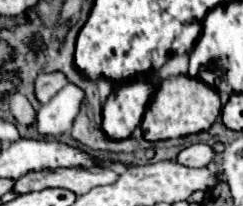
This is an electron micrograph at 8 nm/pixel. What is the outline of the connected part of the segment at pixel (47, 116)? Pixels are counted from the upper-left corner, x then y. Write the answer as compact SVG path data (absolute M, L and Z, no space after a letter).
M66 84L48 104L44 104L36 114L36 126L40 136L60 136L70 132L72 122L80 110L80 102L84 92L74 86Z

